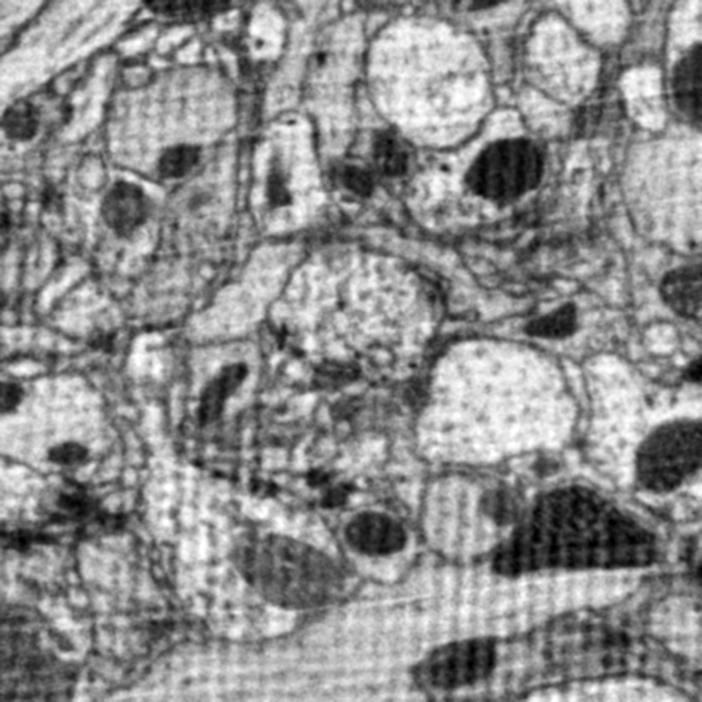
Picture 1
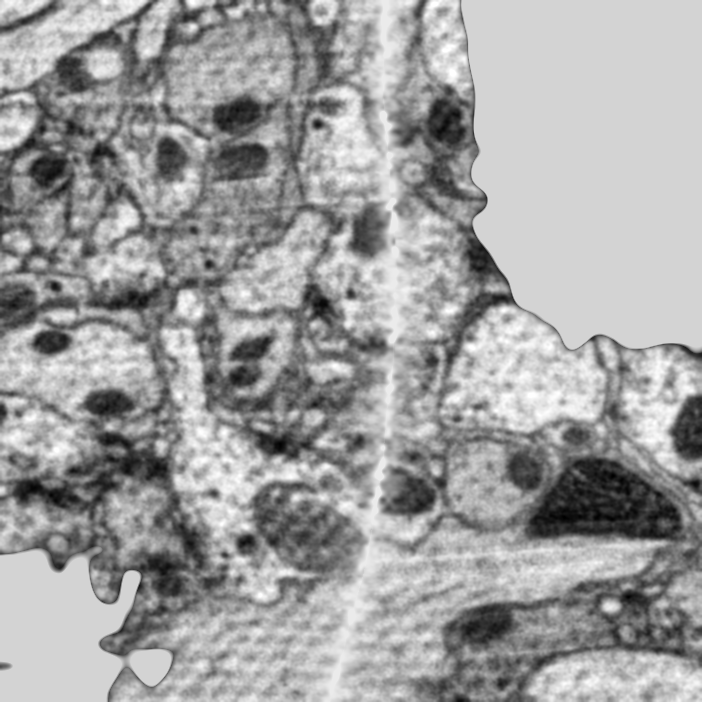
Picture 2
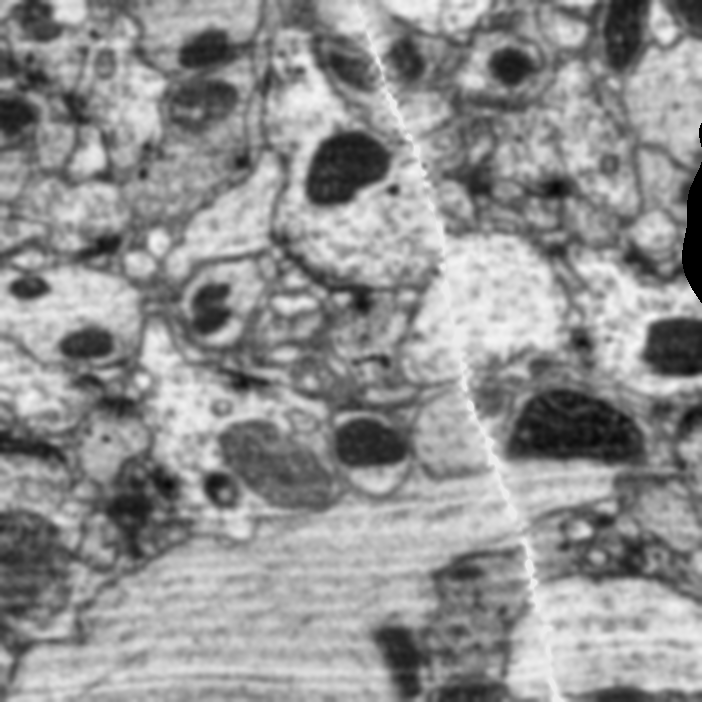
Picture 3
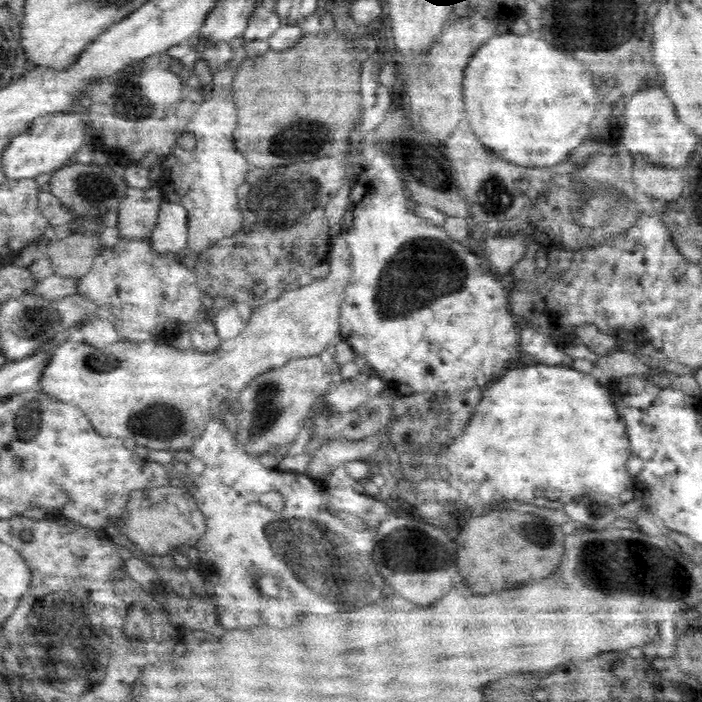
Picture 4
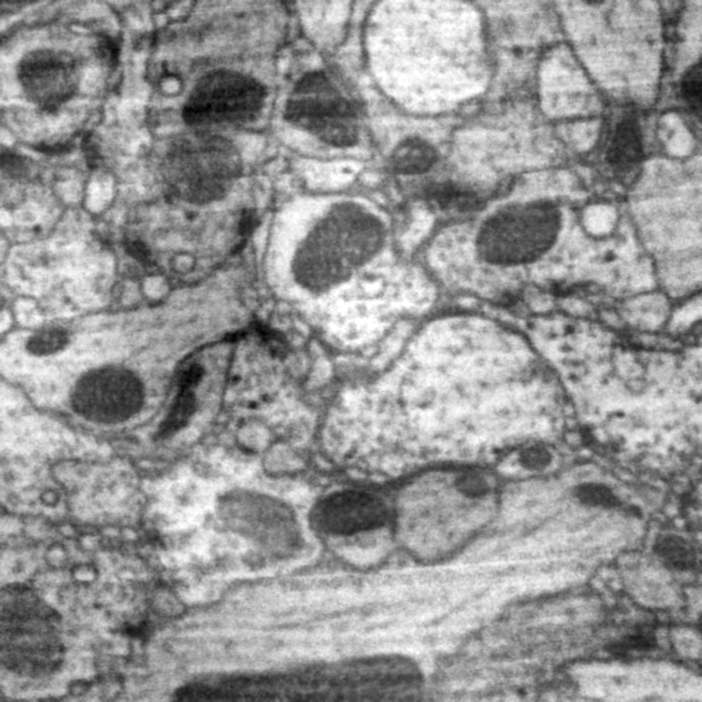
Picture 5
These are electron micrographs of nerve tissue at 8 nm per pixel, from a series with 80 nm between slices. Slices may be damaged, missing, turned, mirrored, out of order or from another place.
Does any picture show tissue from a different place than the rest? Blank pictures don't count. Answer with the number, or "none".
none

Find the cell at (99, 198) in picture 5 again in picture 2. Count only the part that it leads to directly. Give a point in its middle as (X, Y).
(123, 217)

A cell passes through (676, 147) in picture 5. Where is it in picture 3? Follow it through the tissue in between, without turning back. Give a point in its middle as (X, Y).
(659, 16)

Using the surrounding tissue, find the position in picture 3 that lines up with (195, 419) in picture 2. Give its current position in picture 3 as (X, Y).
(166, 362)

